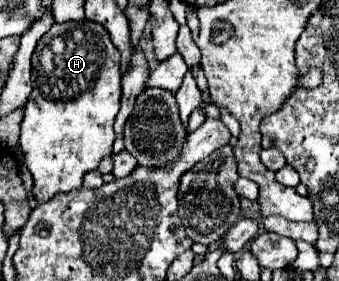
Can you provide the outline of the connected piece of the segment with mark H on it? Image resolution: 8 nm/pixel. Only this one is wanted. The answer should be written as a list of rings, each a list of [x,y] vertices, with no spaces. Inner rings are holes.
[[[66,21],[54,23],[38,41],[32,55],[32,93],[24,107],[20,149],[26,167],[34,177],[34,197],[48,201],[56,193],[66,193],[82,187],[82,177],[96,169],[104,157],[112,155],[114,119],[120,111],[120,53],[110,41],[108,31],[96,21]]]

